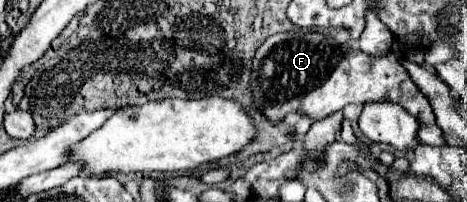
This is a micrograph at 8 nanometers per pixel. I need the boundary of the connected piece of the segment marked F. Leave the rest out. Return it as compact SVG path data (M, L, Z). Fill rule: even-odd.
M318 32L270 36L254 56L250 88L256 106L272 122L278 122L288 112L302 112L316 120L342 110L350 103L391 101L420 120L418 140L422 144L444 144L442 130L436 126L428 98L410 80L394 54L370 56L348 44L336 44L332 38Z

